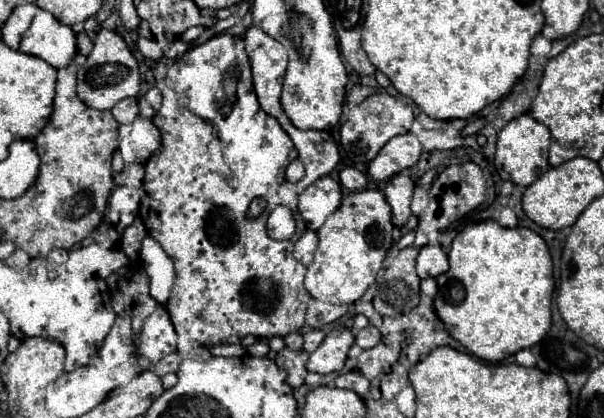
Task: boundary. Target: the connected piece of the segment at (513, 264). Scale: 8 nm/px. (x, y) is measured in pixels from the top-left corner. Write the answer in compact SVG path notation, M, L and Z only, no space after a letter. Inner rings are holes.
M485 220L469 224L452 241L448 249L450 269L436 277L438 291L434 301L444 309L434 309L444 321L446 331L470 353L484 361L500 361L510 353L536 345L551 328L551 305L555 289L552 261L542 237L526 227L502 227Z

